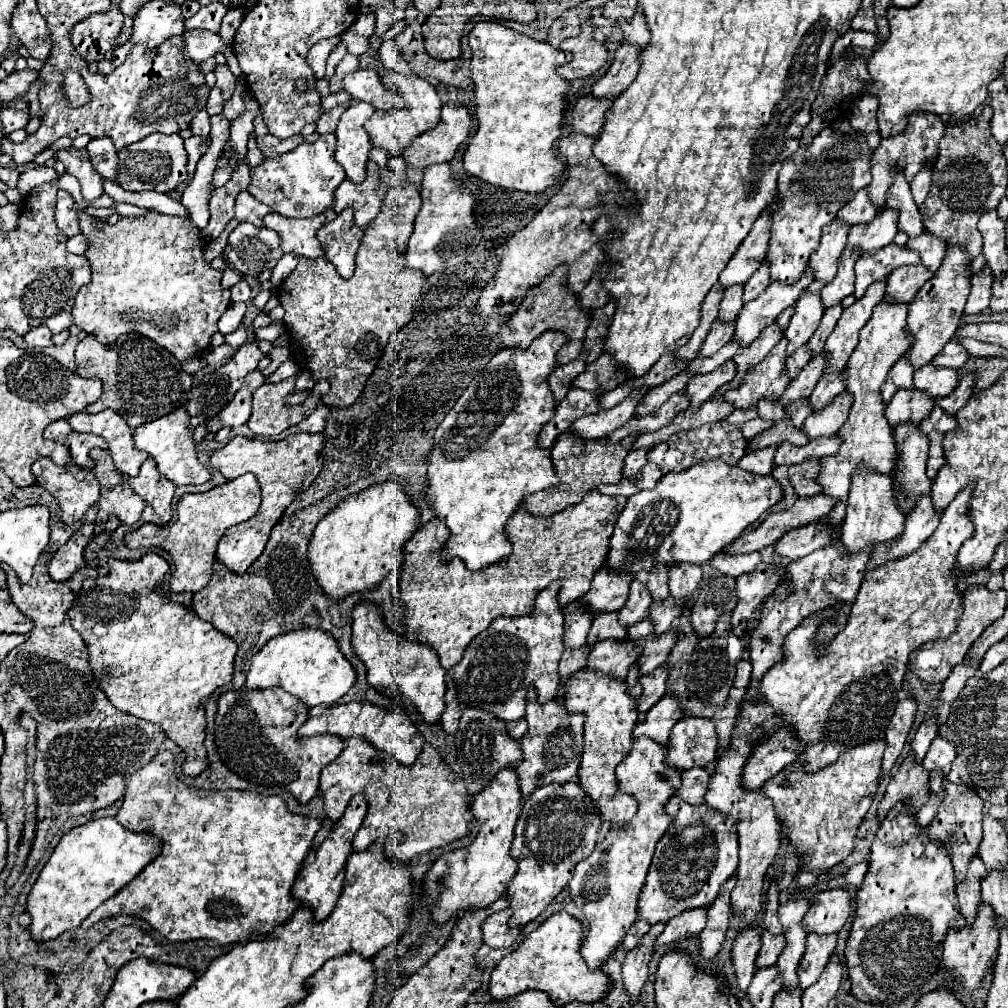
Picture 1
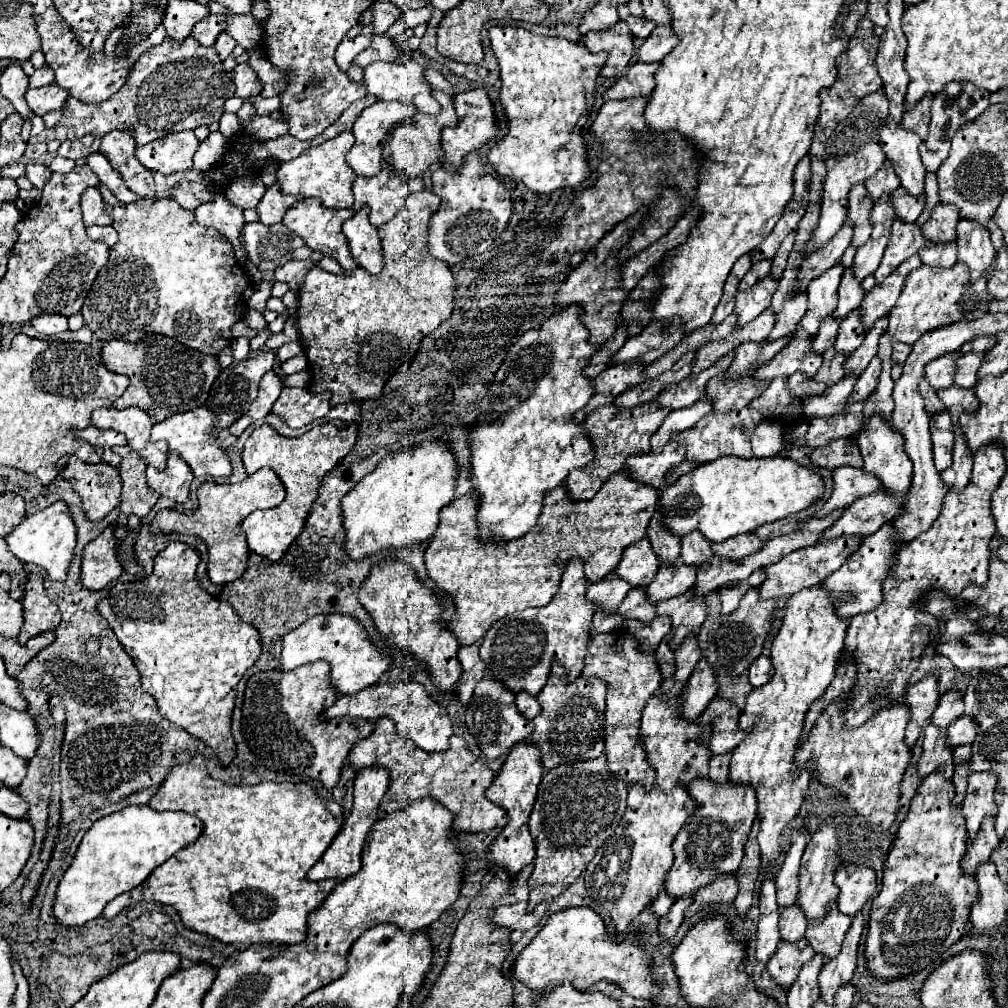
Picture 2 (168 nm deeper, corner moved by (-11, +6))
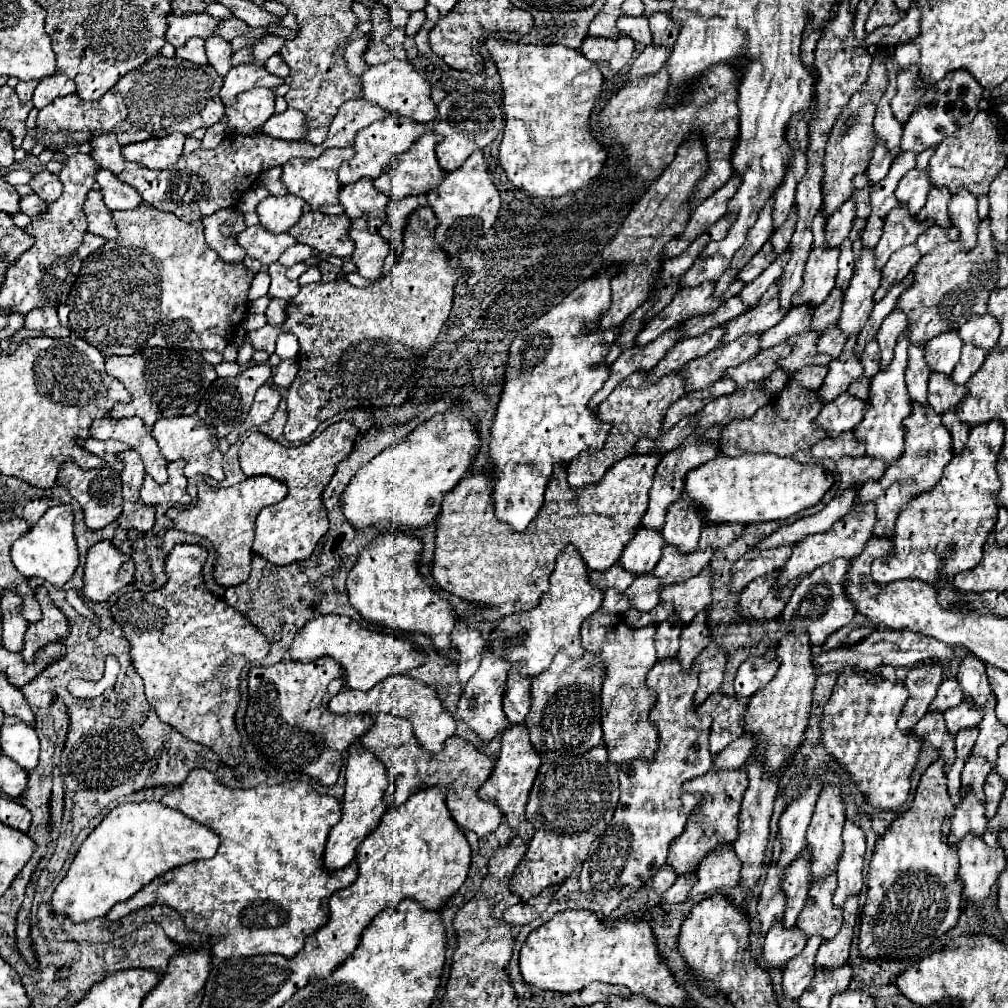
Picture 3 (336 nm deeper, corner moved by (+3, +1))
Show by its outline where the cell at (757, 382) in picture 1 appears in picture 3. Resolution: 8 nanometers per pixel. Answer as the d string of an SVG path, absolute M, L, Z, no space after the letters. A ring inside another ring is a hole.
M816 331L796 335L794 337L794 351L786 359L780 359L780 367L790 369L790 371L798 371L806 365L828 365L832 361L832 357L826 353L818 353L816 345L818 345Z

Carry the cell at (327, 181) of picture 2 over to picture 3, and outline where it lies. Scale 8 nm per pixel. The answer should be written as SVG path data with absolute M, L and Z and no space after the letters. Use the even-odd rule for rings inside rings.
M346 147L346 149L326 149L320 157L316 159L290 159L290 163L286 163L282 169L282 181L288 187L288 193L302 197L312 209L326 213L326 215L342 215L344 207L338 201L338 193L340 193L340 181L338 181L338 167L348 161L350 157L354 157L354 147Z

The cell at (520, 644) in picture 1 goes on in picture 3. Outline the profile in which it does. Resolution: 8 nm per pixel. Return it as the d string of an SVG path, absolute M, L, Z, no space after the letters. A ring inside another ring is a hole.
M568 545L556 559L556 569L550 575L550 589L542 595L540 605L518 615L502 617L488 639L488 651L506 661L524 661L522 673L530 677L542 673L558 649L564 649L570 657L580 659L584 655L580 627L584 619L602 605L604 599L604 591L592 587L588 579L588 567L582 561L578 549Z

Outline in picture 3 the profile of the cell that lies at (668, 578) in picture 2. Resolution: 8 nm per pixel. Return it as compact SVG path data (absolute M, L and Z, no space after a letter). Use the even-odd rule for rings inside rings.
M668 545L664 547L664 555L652 575L662 579L662 585L672 585L672 583L682 583L694 575L698 575L712 559L714 549L696 549L690 555L680 553L678 547Z

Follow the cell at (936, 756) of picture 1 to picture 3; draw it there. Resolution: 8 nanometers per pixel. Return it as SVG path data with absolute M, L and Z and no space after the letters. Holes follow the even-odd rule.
M962 701L958 707L952 707L950 711L944 713L946 717L946 725L948 725L948 731L952 735L956 735L958 731L966 729L966 727L974 727L982 721L982 711L974 705L974 703L966 703Z

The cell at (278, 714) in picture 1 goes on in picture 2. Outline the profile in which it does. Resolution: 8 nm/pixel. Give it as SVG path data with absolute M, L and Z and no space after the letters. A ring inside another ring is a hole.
M314 662L290 672L256 672L244 690L242 734L248 742L248 748L268 770L296 776L306 774L312 780L322 782L326 790L332 790L338 784L340 770L348 758L350 748L362 738L370 736L374 726L362 718L334 718L334 724L324 722L322 714L336 698L336 692L332 692L328 686L326 676L326 662ZM288 720L294 724L292 728L294 734L298 732L298 736L288 732Z

